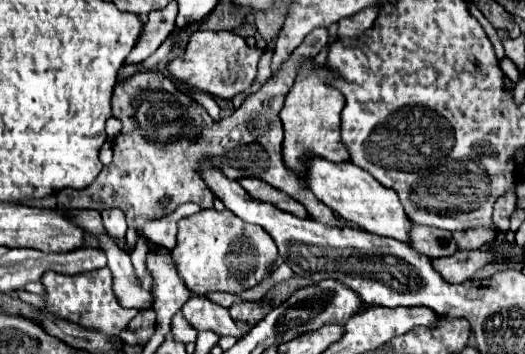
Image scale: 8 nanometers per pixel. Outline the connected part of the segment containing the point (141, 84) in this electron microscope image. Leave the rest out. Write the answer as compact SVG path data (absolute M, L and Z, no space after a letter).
M313 29L289 55L289 59L281 63L279 71L271 75L257 93L247 95L243 105L231 117L221 121L213 121L195 99L179 91L173 79L159 71L135 73L123 83L117 83L113 89L113 115L123 123L123 129L113 139L113 161L111 165L103 167L89 187L57 191L57 205L65 209L83 209L89 207L91 201L95 209L101 211L119 207L127 215L127 223L141 235L141 227L147 221L161 219L183 203L191 201L201 209L213 207L215 195L211 189L207 189L201 175L203 161L211 159L211 163L221 169L227 179L261 179L301 201L315 221L343 227L343 219L339 219L327 205L317 201L299 181L299 177L285 165L283 127L279 119L279 111L293 85L299 61L303 57L319 55L327 43L327 37L327 29Z

